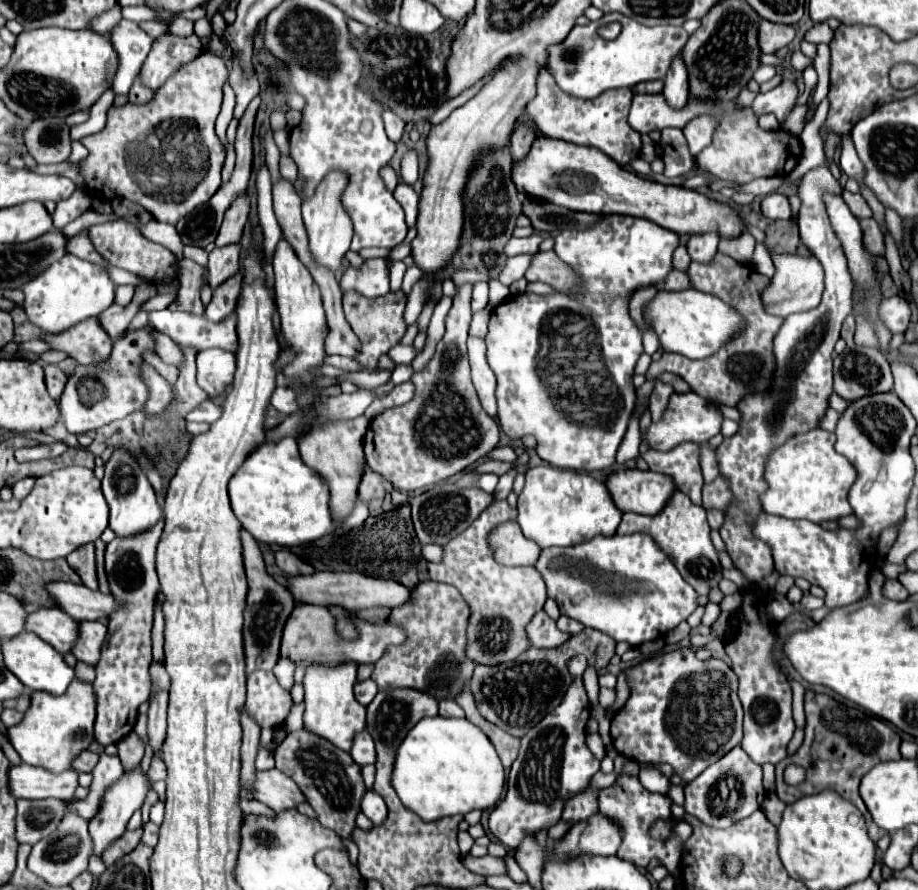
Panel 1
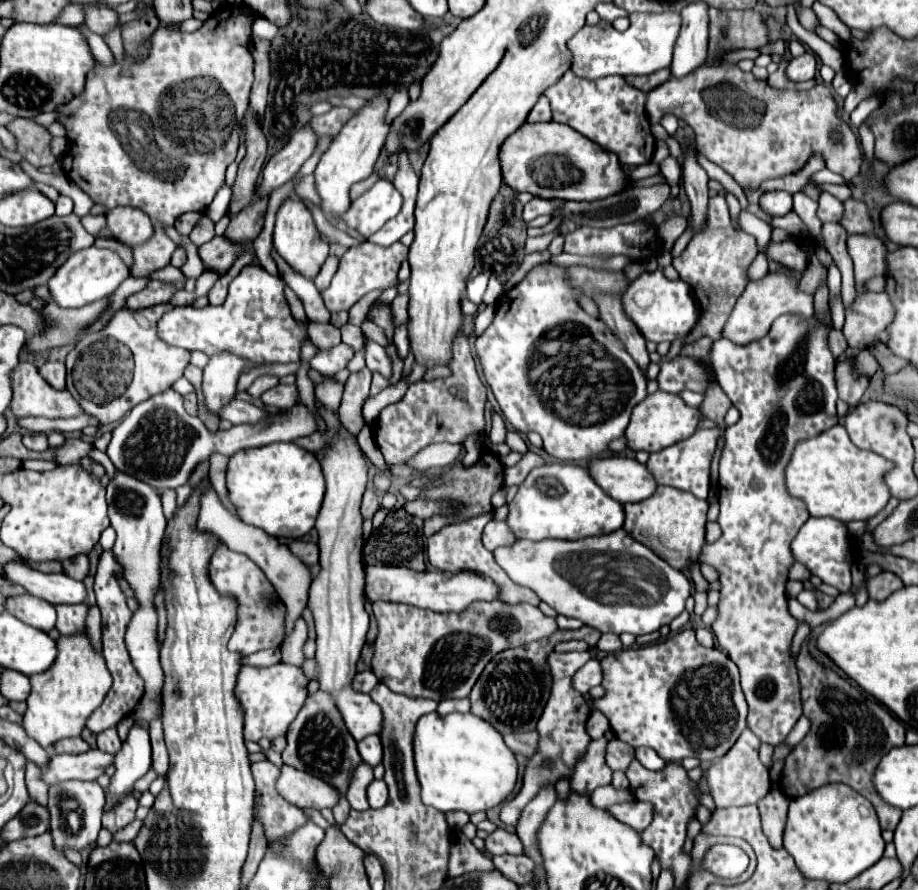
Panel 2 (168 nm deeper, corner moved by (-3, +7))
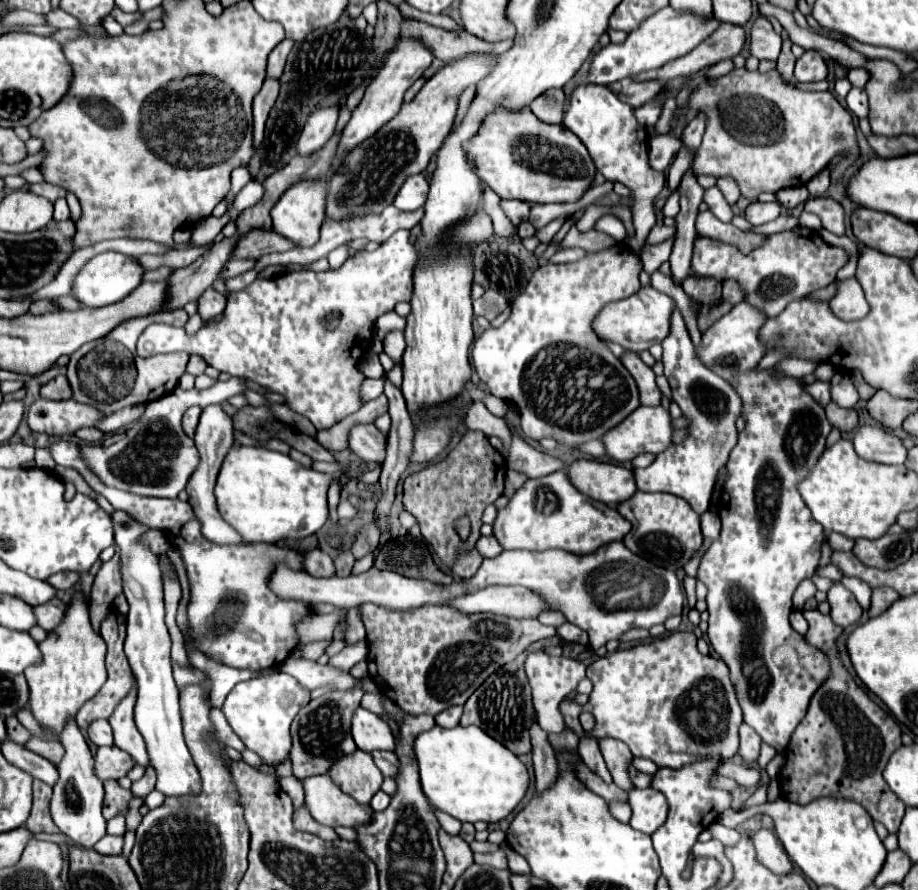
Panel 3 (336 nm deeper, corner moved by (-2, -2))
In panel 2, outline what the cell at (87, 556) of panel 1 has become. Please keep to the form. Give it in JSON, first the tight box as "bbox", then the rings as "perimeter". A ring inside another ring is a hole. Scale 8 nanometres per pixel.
{"bbox":[62,553,90,581],"perimeter":[[[86,553],[66,559],[66,561],[62,561],[62,565],[64,565],[64,573],[70,575],[72,579],[78,579],[78,581],[84,581],[84,577],[88,575],[88,569],[90,569],[90,561],[88,561]]]}

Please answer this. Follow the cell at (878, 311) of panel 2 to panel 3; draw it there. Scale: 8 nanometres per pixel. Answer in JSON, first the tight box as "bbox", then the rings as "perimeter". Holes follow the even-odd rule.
{"bbox":[829,278,869,322],"perimeter":[[[849,278],[849,280],[841,280],[841,282],[837,280],[835,286],[837,286],[835,296],[829,300],[835,316],[839,316],[845,322],[865,318],[869,312],[869,304],[863,296],[863,290],[861,290],[857,278]]]}

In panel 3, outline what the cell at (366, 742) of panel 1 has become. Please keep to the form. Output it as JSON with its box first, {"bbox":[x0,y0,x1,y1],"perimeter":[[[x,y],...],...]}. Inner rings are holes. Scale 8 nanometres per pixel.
{"bbox":[371,750,399,778],"perimeter":[[[375,750],[371,752],[377,768],[383,772],[383,776],[395,778],[395,772],[399,772],[399,758],[395,756],[395,752],[385,752],[385,750]]]}

